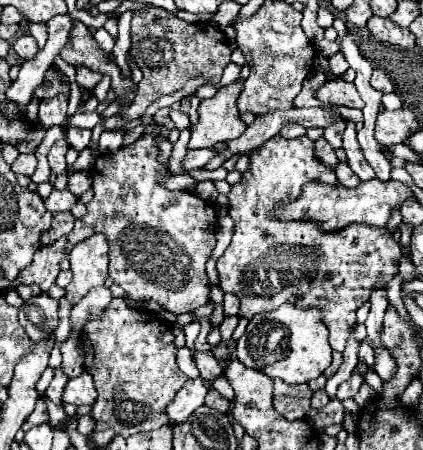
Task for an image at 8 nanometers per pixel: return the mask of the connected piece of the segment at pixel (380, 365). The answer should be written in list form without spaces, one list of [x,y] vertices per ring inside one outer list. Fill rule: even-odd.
[[[365,338],[363,342],[369,342],[369,346],[375,348],[375,366],[373,366],[373,370],[381,376],[381,380],[389,380],[393,376],[393,372],[395,372],[395,360],[391,358],[391,354],[385,348],[373,346],[369,338]]]

